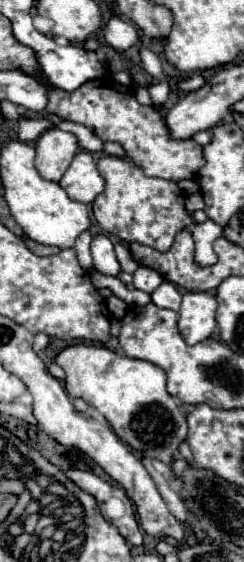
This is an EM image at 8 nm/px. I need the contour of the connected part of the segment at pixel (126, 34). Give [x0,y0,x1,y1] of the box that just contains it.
[103,16,139,52]

